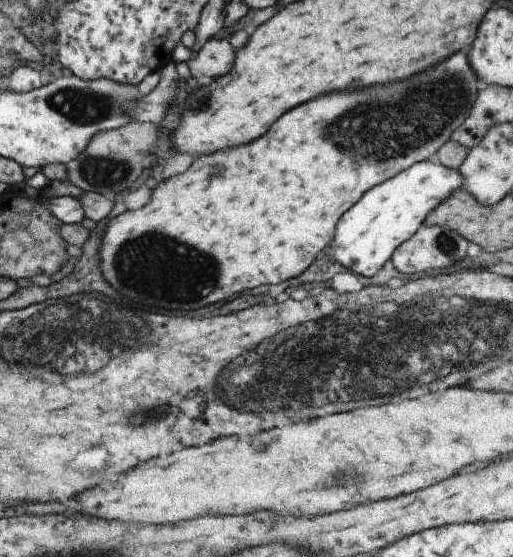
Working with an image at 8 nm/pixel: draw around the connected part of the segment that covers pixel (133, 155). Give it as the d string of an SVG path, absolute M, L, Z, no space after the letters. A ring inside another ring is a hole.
M131 122L130 124L98 133L81 155L64 166L68 169L70 183L84 192L97 192L104 196L114 196L135 186L140 179L143 167L148 167L148 156L156 157L157 138L159 137L158 124L151 122Z

